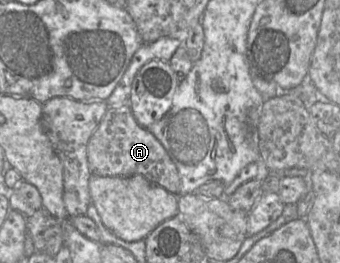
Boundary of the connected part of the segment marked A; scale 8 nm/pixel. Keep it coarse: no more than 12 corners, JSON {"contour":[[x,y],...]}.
{"contour":[[129,105],[89,139],[92,175],[142,175],[180,195],[175,164]]}

